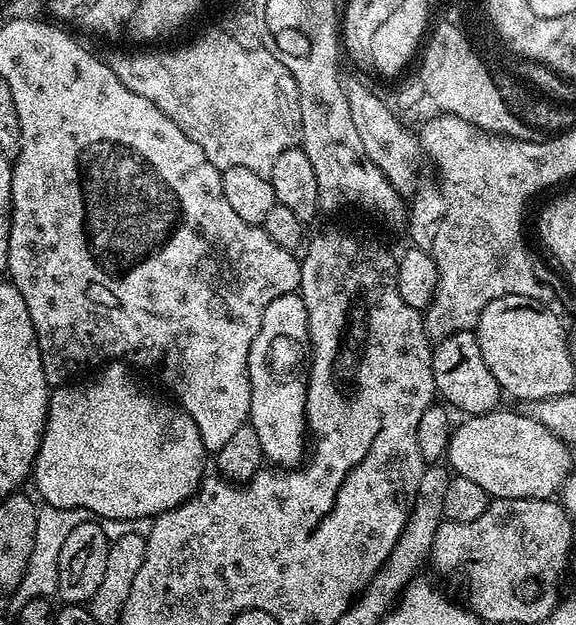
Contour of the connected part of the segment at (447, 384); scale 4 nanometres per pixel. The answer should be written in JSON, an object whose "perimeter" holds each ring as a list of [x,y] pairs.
{"perimeter":[[[460,331],[451,337],[440,340],[433,347],[433,376],[435,385],[450,408],[458,407],[462,416],[482,415],[488,411],[498,410],[500,399],[503,399],[501,387],[491,377],[483,353],[479,353],[479,341],[473,331]]]}

